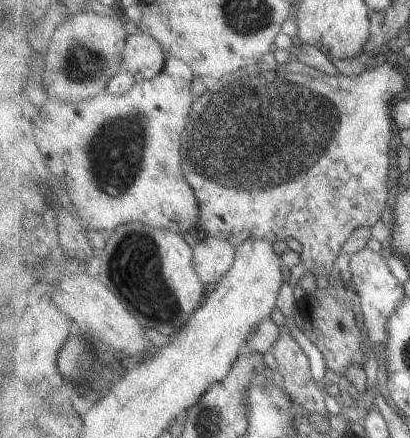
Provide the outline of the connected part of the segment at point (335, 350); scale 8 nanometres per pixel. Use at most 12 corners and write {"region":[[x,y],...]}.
{"region":[[372,227],[351,235],[328,277],[297,303],[303,330],[344,381],[367,355],[352,261]]}

